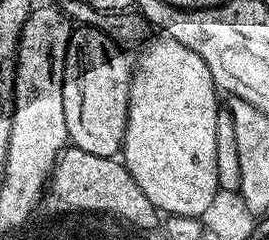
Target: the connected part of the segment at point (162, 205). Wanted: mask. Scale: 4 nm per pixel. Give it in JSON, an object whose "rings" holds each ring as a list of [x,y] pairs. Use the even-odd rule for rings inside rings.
{"rings":[[[150,38],[135,55],[123,164],[158,212],[195,219],[203,215],[218,191],[215,117],[219,90],[198,53],[174,39],[156,38]]]}

